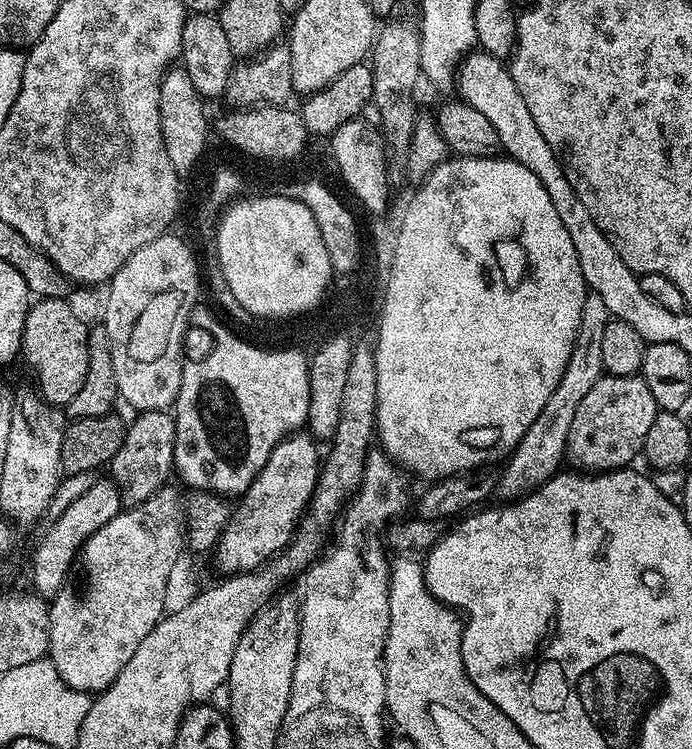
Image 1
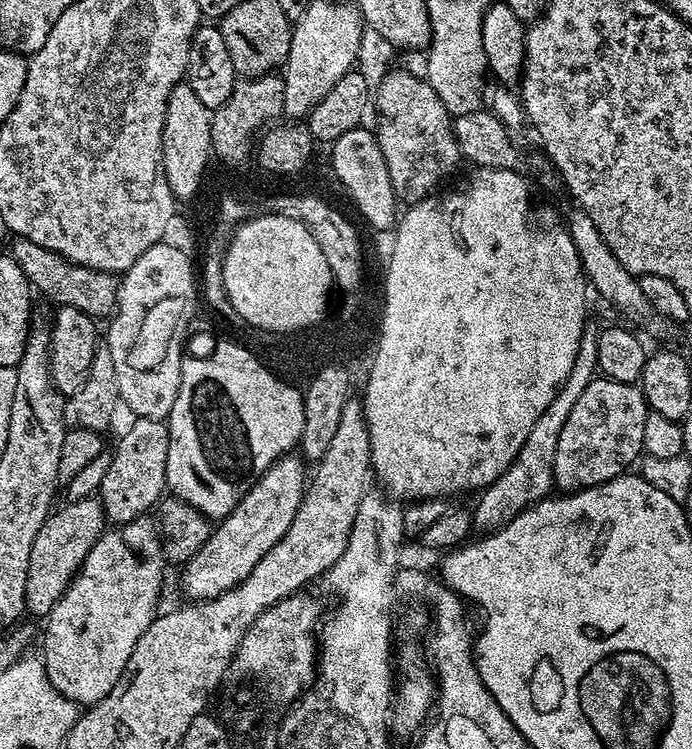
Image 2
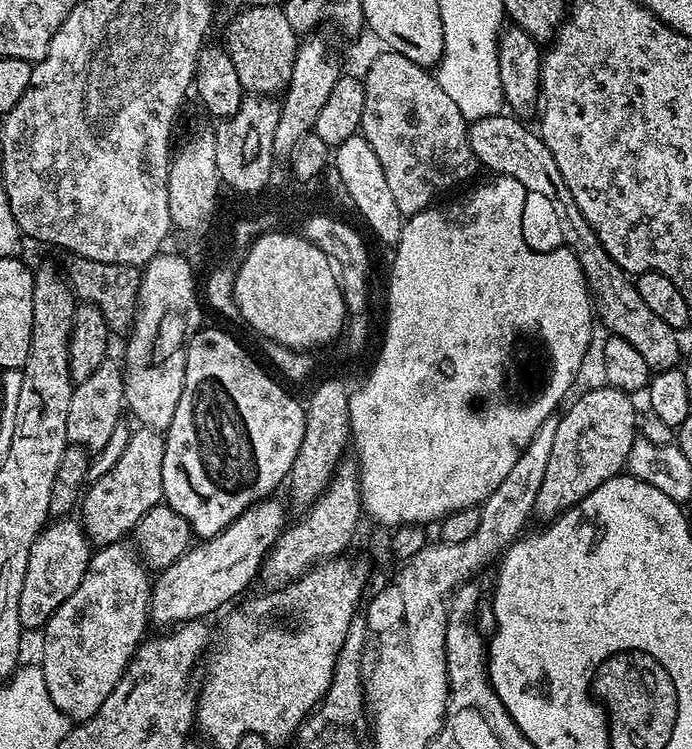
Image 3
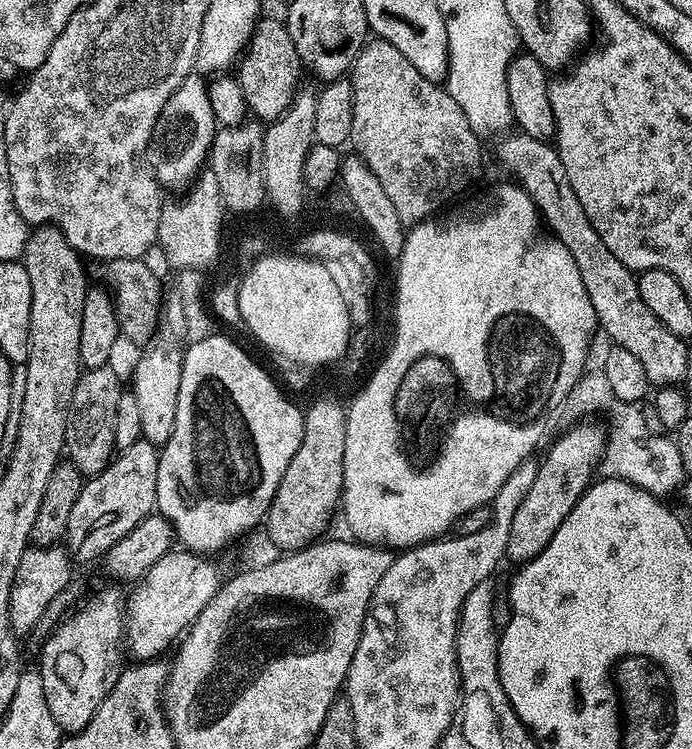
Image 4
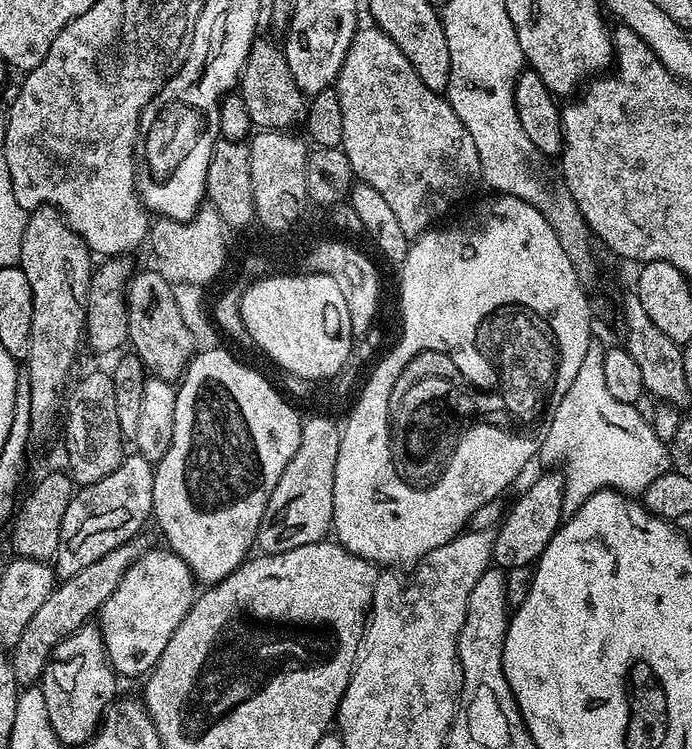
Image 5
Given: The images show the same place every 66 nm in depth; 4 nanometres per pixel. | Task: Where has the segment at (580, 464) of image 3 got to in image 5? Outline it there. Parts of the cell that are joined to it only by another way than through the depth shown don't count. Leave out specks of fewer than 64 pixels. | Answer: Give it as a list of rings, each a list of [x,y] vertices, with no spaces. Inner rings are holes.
[[[548,470],[545,476],[538,477],[513,502],[512,508],[510,504],[510,511],[501,519],[495,529],[496,541],[494,542],[492,558],[501,569],[519,570],[535,565],[540,555],[546,550],[550,538],[554,538],[554,534],[560,528],[562,519],[565,517],[563,492],[563,475],[559,471]]]

